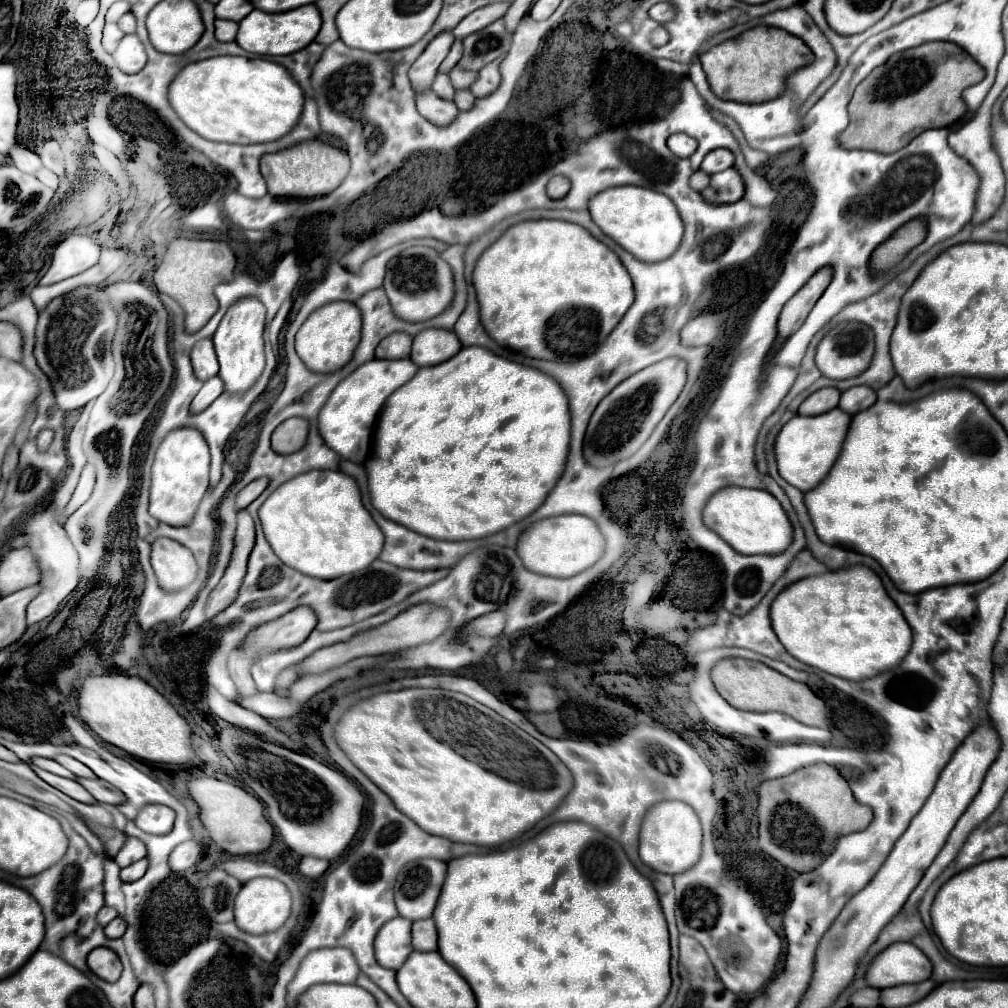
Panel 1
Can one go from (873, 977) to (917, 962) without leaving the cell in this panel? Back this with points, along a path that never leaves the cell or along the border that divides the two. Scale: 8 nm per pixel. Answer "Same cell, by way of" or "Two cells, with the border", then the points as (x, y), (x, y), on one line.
Same cell, by way of (877, 970), (900, 955)

